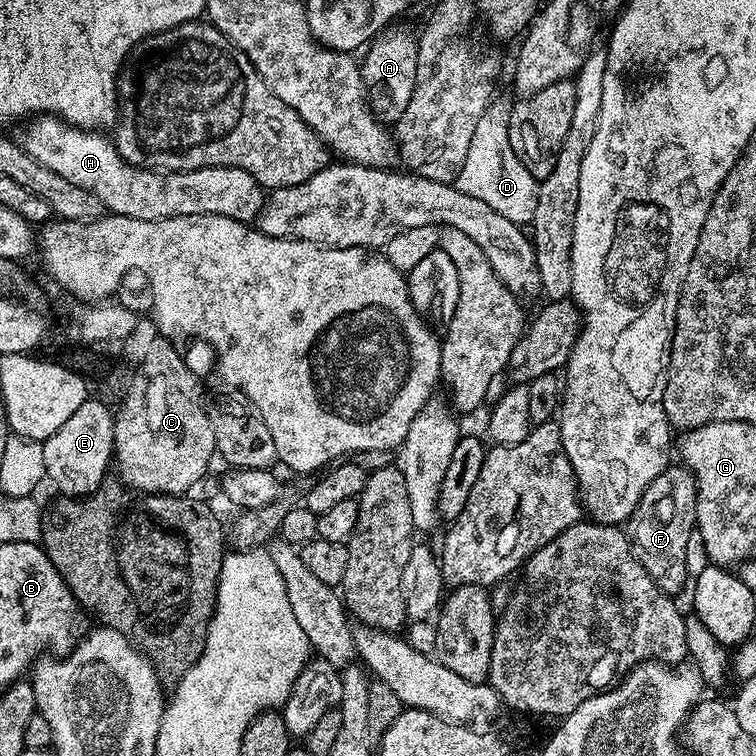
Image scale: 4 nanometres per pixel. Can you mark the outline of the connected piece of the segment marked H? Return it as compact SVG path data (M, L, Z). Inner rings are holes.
M40 118L36 122L22 139L24 152L42 162L46 170L62 174L66 182L74 182L74 186L90 190L90 194L94 194L111 215L161 220L186 214L218 214L252 222L264 211L265 189L246 170L226 166L189 172L135 168L117 154L115 143L99 131L78 128L59 118Z

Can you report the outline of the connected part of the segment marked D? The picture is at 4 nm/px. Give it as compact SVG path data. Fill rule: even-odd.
M499 103L489 104L490 114L485 112L478 118L478 126L474 130L474 138L470 142L470 150L466 154L466 162L462 166L454 186L465 192L470 198L478 198L478 202L486 202L490 210L498 210L502 218L510 218L510 222L521 226L531 225L534 210L538 206L536 190L538 182L522 166L522 162L514 154L514 146L510 146L508 133L509 109L500 108Z

